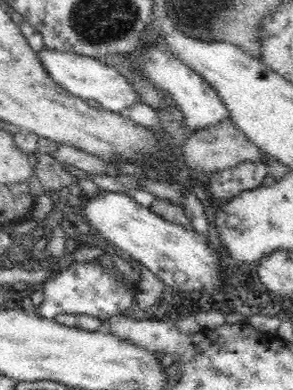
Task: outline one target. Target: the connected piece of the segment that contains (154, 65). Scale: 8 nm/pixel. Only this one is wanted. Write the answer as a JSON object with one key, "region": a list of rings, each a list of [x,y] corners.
{"region":[[[159,37],[146,53],[142,53],[138,68],[144,76],[151,79],[156,88],[162,89],[175,101],[189,133],[200,128],[218,126],[222,121],[230,119],[228,109],[214,87],[210,87],[197,71],[184,65],[169,49],[165,49]]]}

